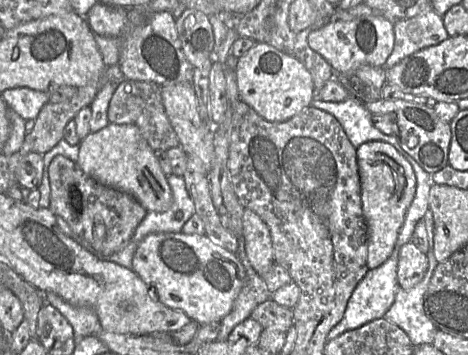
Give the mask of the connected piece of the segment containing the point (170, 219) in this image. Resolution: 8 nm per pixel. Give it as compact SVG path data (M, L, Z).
M170 174L167 182L172 190L172 206L166 212L148 212L123 250L122 260L115 263L131 269L136 249L146 236L154 233L180 233L184 224L196 213L183 177Z

